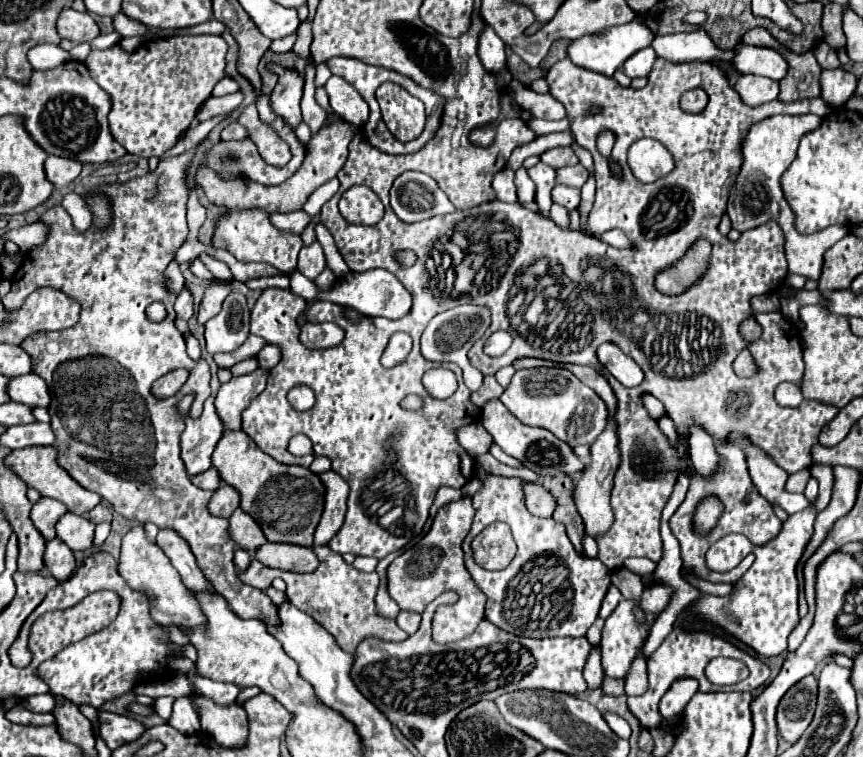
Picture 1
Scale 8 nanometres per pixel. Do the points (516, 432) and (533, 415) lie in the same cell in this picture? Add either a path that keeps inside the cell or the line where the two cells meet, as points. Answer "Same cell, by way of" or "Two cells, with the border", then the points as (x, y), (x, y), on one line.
Two cells, with the border (500, 399), (509, 409), (509, 412), (514, 414), (523, 424), (549, 430), (549, 432), (567, 442), (574, 449)

